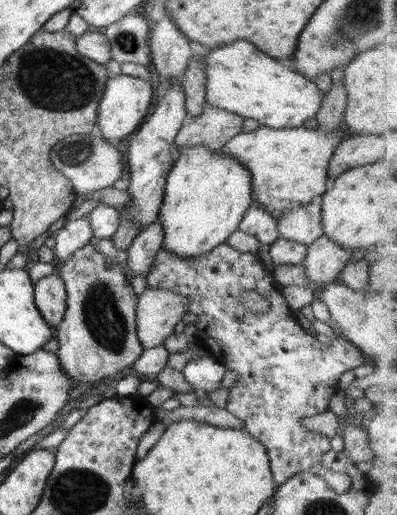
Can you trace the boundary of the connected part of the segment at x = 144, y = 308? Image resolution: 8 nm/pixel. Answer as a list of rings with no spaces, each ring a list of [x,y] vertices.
[[[146,288],[137,297],[135,324],[143,349],[164,345],[187,311],[187,299],[166,289]]]

